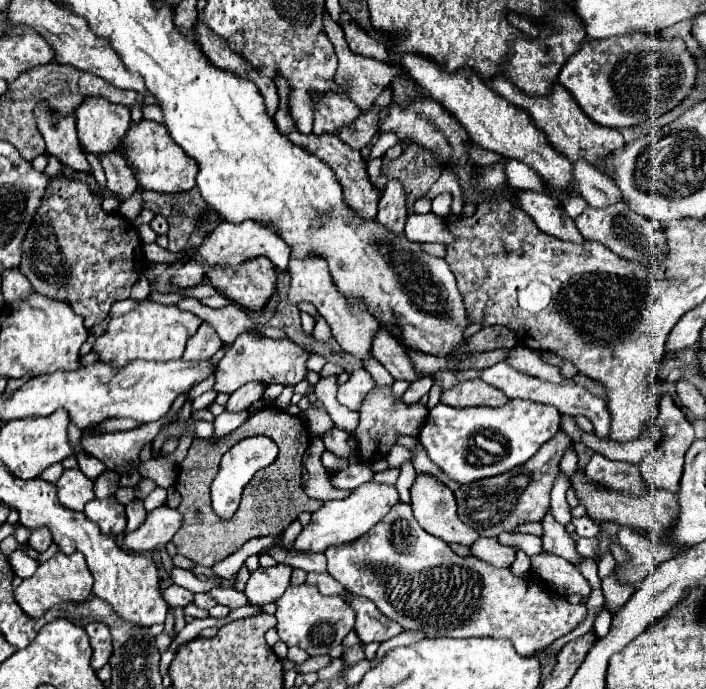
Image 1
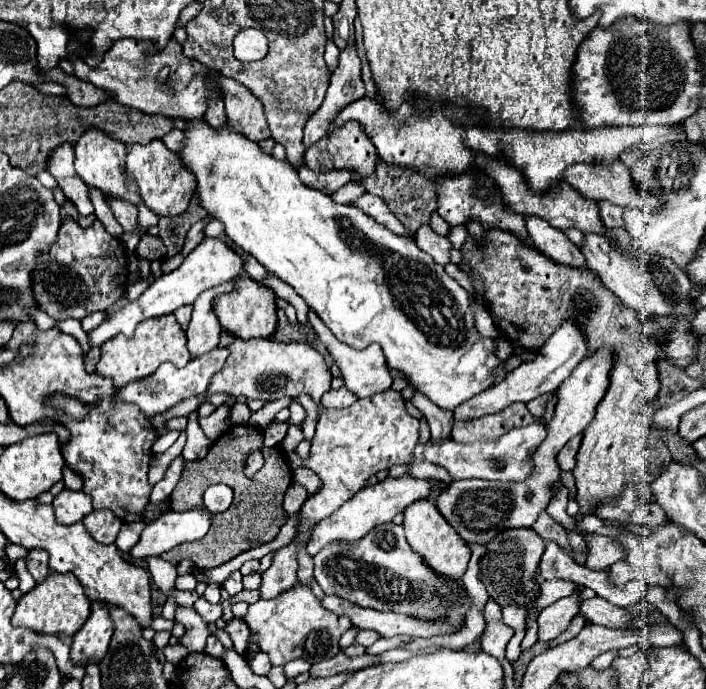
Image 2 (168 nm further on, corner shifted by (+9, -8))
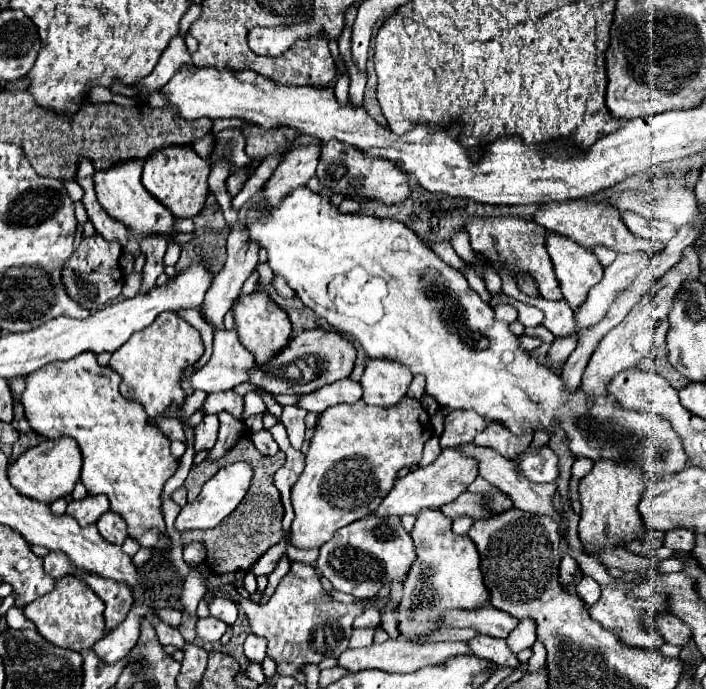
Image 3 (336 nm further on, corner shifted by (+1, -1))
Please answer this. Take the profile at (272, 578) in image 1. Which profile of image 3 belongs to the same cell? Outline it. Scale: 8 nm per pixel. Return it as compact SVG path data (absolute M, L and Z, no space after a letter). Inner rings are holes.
M403 396L393 408L363 404L335 404L321 412L315 436L305 454L305 470L291 490L295 520L291 524L291 544L295 548L315 548L329 542L335 530L369 516L391 490L403 466L417 466L423 444L433 436L429 414L421 402Z

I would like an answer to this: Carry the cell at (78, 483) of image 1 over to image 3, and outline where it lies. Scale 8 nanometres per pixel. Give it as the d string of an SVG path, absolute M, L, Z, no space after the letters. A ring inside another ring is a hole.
M103 494L85 496L83 500L71 500L67 504L67 514L71 514L81 526L95 524L103 512L109 510L109 500Z

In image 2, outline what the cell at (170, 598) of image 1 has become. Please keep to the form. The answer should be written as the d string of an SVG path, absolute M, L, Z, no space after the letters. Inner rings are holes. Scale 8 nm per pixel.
M177 607L175 619L181 621L187 629L181 639L181 645L187 647L189 653L205 651L205 643L211 633L209 633L209 625L197 615L197 611L193 607Z

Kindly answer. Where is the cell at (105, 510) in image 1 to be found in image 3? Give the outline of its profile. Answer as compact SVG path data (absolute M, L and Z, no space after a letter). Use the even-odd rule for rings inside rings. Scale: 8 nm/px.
M107 512L97 520L97 528L103 534L105 540L113 542L113 544L123 544L123 540L127 538L127 528L123 522L123 516L117 512Z

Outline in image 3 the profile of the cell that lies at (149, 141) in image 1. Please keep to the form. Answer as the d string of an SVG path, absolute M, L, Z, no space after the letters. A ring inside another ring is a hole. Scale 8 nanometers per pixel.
M167 146L153 152L143 166L143 186L161 202L165 204L173 216L191 218L201 212L205 198L209 194L207 188L209 176L209 162L199 158L193 148L189 146Z

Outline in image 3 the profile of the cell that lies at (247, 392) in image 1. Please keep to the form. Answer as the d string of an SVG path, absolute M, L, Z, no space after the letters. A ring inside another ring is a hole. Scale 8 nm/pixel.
M205 414L203 422L199 426L195 426L197 452L213 448L215 440L217 440L217 432L219 432L219 420L217 420L217 416L215 414Z

